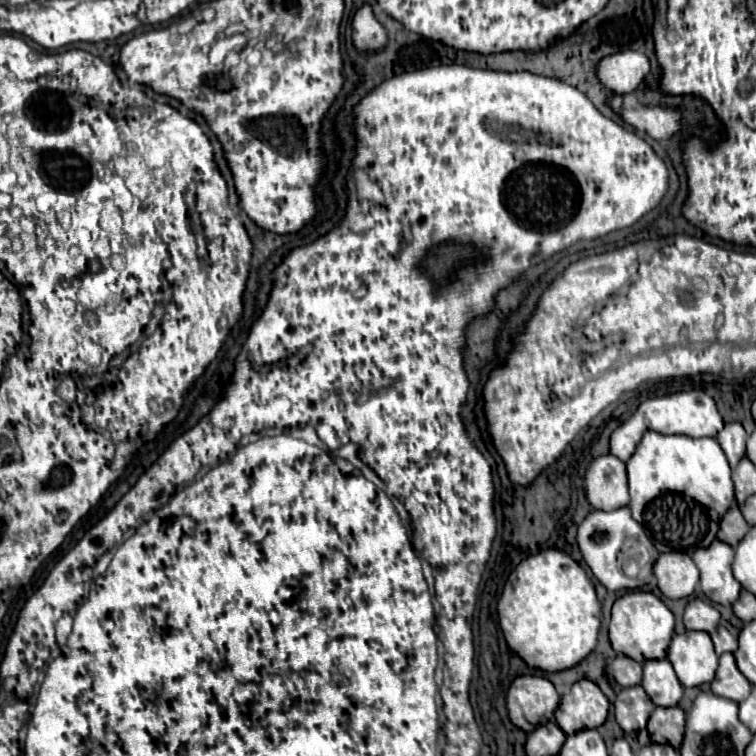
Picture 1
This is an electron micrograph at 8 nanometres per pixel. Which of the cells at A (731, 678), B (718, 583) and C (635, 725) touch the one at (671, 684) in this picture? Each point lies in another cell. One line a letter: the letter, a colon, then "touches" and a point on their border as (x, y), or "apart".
A: apart
B: apart
C: touches (648, 695)

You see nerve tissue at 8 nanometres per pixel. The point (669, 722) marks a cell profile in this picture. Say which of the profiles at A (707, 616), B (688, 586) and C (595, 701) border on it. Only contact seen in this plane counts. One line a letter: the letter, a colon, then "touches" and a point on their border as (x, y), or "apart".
A: apart
B: apart
C: apart

